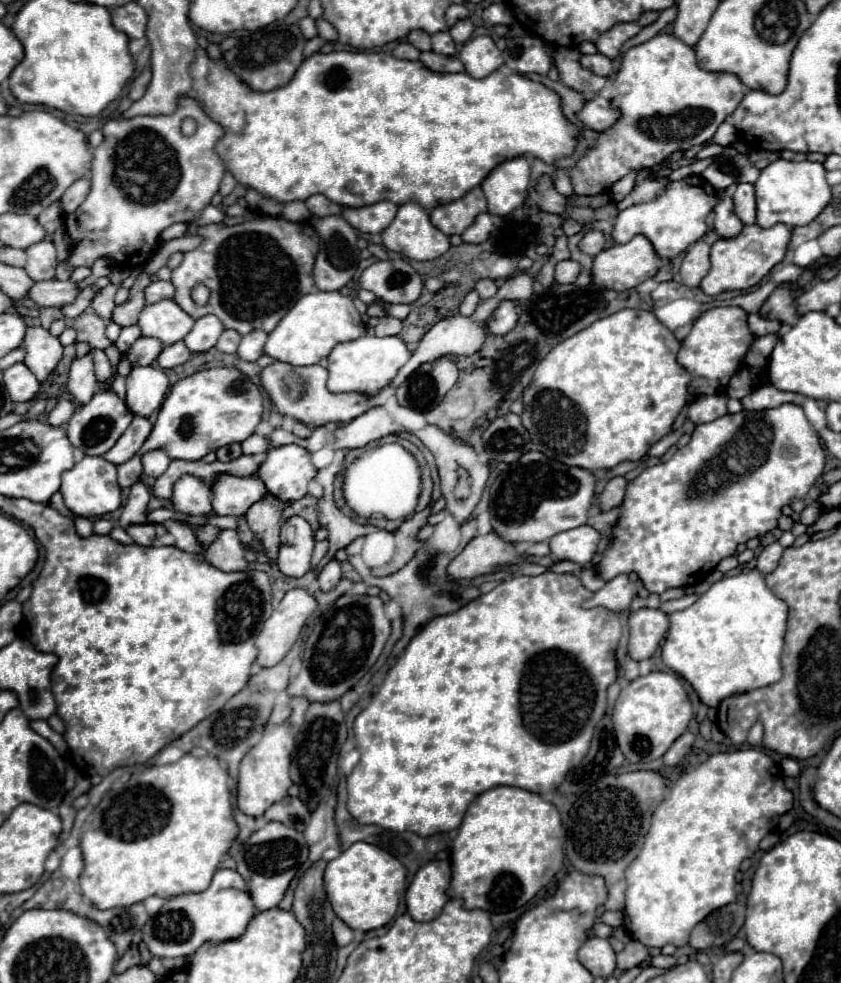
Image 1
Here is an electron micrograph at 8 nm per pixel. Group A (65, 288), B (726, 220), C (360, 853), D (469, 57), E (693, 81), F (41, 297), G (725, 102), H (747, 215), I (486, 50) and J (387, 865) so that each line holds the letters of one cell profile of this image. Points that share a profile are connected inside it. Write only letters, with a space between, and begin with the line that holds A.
A F
B
C J
D I
E G
H

